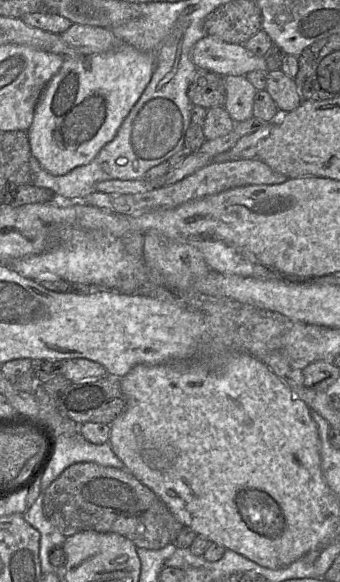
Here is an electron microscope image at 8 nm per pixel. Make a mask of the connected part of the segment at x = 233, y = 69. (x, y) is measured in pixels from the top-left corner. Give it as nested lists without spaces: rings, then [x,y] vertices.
[[[205,36],[195,44],[192,60],[197,68],[221,76],[245,76],[254,70],[268,72],[263,56],[253,54],[244,45],[227,43],[213,36]]]

